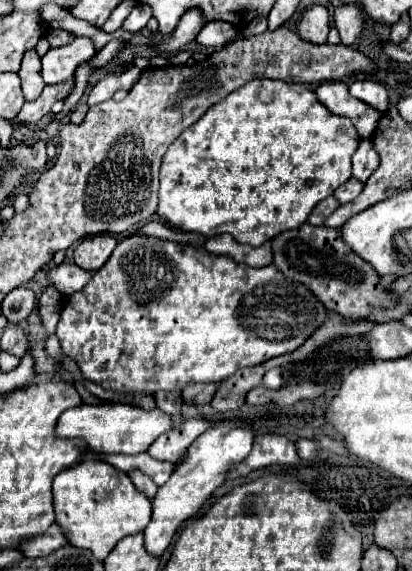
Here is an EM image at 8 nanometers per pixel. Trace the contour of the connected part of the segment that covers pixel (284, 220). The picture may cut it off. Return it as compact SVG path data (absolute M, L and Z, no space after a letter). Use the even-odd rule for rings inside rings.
M256 78L226 96L226 100L210 106L194 126L170 144L160 168L158 214L166 224L182 232L198 232L204 236L232 234L238 244L258 248L276 234L302 226L318 202L350 180L352 154L358 142L360 138L352 122L332 114L318 102L310 88Z

